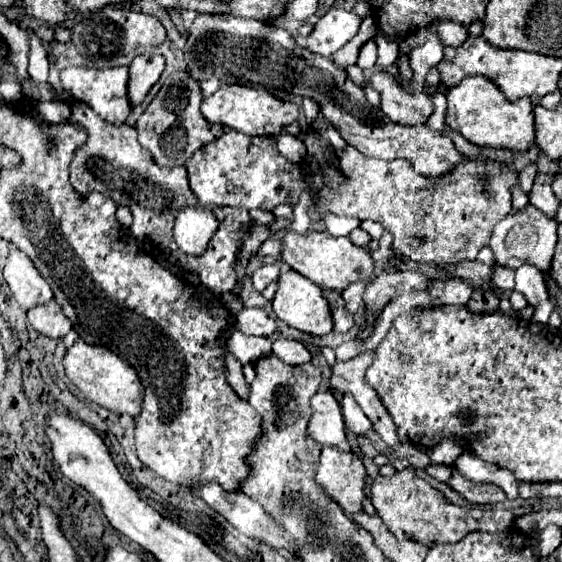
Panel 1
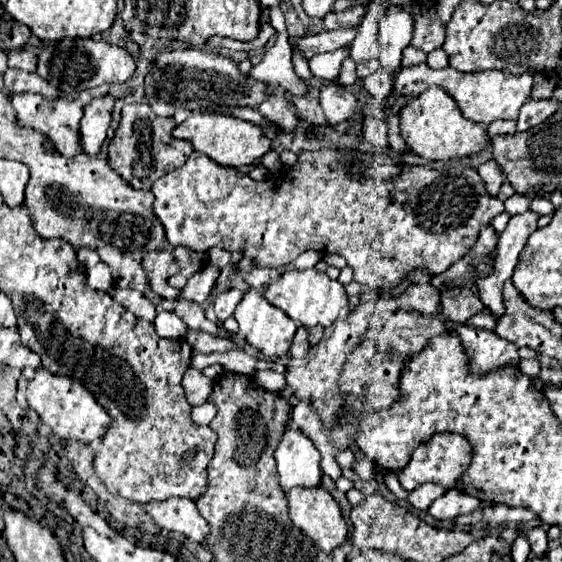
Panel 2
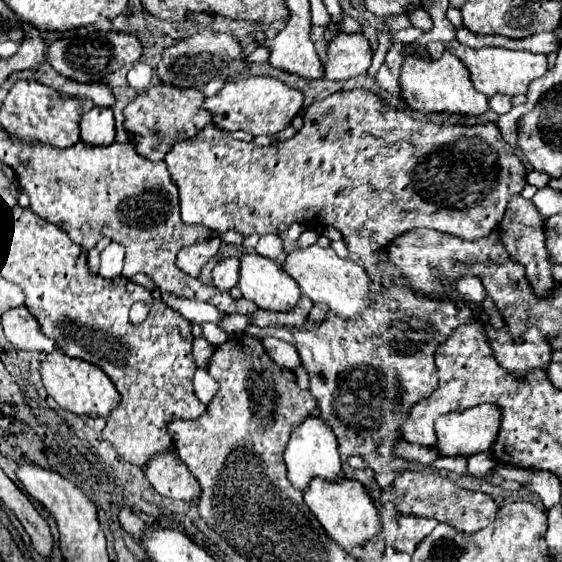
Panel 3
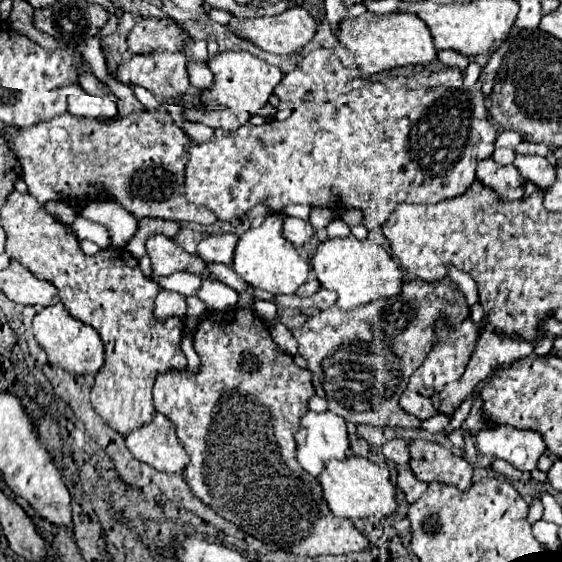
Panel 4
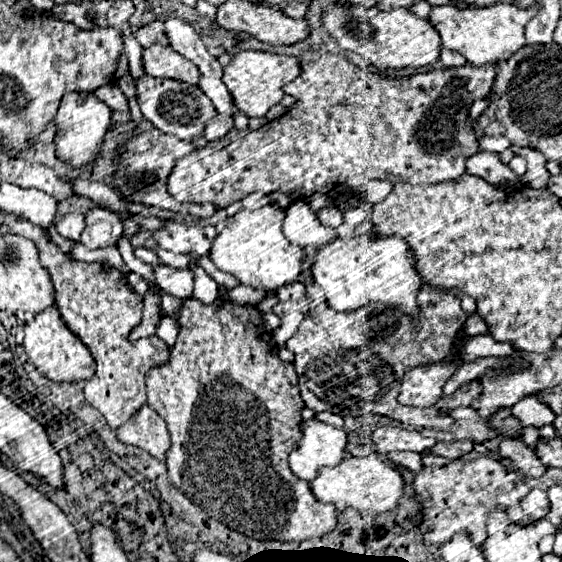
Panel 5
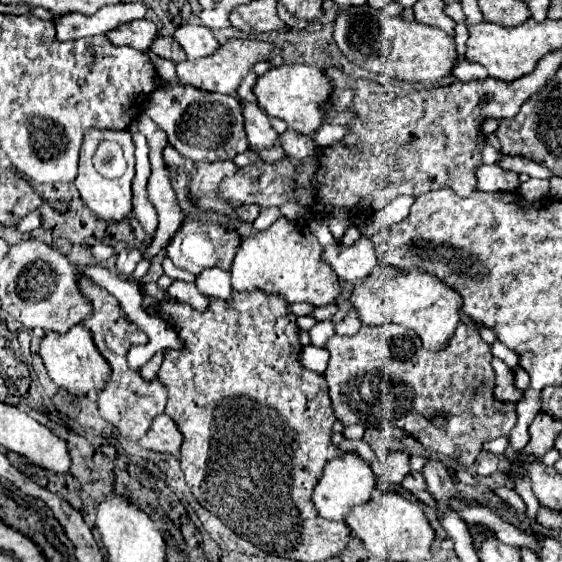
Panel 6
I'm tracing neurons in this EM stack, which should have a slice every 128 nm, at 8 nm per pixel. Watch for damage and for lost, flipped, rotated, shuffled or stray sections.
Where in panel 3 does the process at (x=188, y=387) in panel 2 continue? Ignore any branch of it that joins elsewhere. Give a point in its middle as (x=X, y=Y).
(x=203, y=353)

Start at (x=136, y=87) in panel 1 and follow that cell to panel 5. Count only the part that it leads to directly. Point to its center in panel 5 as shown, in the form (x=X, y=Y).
(x=82, y=123)

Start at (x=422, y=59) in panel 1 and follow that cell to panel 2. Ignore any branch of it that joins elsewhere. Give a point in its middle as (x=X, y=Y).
(x=397, y=32)

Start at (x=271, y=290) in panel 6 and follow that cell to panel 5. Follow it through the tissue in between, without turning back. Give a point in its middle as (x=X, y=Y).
(x=250, y=245)

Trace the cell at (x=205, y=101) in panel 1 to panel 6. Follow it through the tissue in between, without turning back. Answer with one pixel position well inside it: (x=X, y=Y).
(x=295, y=94)

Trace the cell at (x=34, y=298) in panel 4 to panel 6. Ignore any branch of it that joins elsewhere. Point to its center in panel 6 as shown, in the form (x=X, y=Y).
(x=37, y=286)

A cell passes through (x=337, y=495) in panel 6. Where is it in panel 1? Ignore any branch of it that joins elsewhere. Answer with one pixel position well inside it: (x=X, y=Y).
(x=327, y=426)

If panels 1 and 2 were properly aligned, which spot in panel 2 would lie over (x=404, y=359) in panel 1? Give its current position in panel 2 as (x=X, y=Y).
(x=368, y=389)

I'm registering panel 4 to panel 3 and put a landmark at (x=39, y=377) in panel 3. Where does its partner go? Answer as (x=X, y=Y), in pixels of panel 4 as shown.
(x=33, y=334)

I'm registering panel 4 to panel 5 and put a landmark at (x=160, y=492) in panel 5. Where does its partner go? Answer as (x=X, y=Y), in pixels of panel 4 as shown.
(x=168, y=495)

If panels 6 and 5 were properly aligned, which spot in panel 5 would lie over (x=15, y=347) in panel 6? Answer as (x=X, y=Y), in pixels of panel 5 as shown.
(x=0, y=326)

